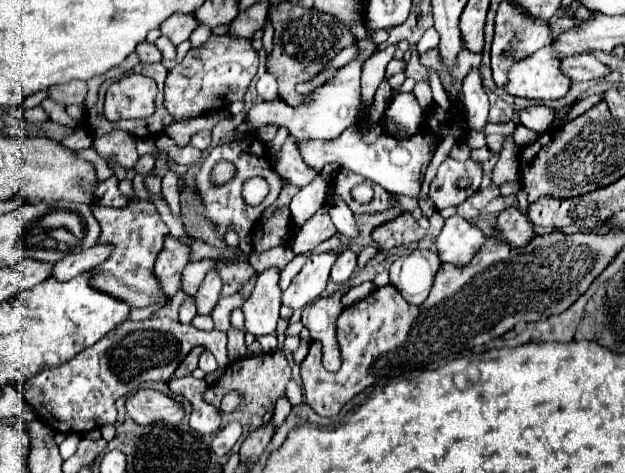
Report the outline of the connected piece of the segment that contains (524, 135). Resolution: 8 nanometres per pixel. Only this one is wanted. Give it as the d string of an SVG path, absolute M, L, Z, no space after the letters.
M517 126L515 132L513 132L513 138L515 138L515 144L523 148L523 146L531 146L531 142L535 142L537 134L531 132L531 130L525 128L525 126Z

